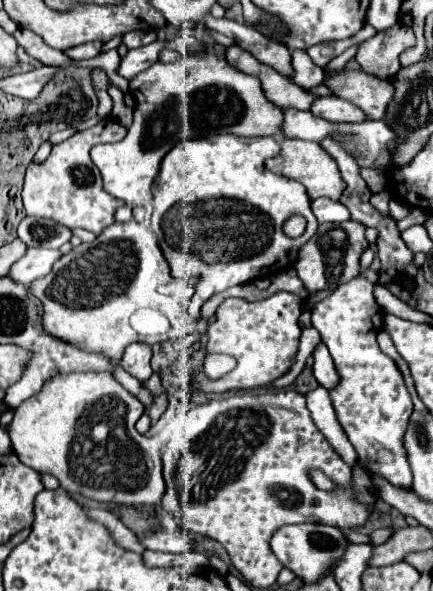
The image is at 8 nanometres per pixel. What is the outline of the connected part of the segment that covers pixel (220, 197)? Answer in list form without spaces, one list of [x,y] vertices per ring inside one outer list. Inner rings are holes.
[[[208,135],[202,139],[186,139],[178,143],[162,159],[158,177],[152,185],[152,231],[158,237],[160,249],[164,251],[174,277],[200,277],[188,309],[192,319],[200,319],[200,307],[212,295],[234,285],[272,277],[278,271],[294,265],[300,245],[304,245],[316,233],[318,221],[310,209],[310,197],[304,191],[304,185],[274,175],[264,167],[264,161],[278,153],[280,143],[276,137],[244,139],[236,135]],[[296,213],[308,221],[308,227],[302,237],[290,239],[284,235],[282,223]]]

